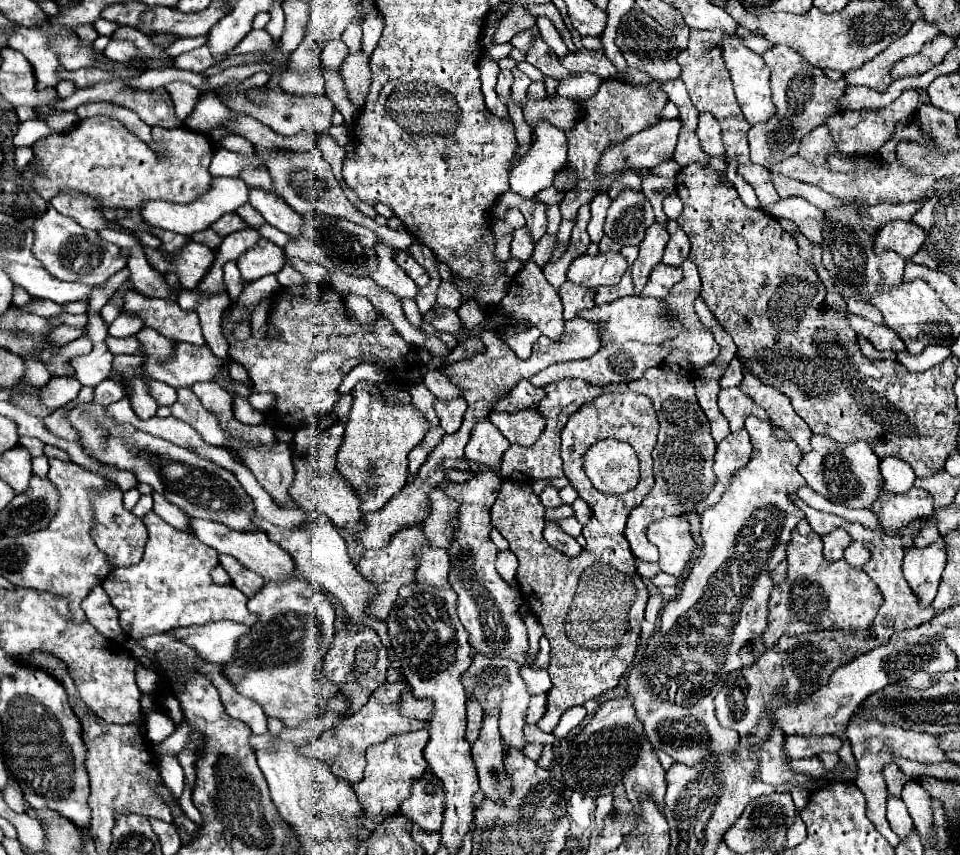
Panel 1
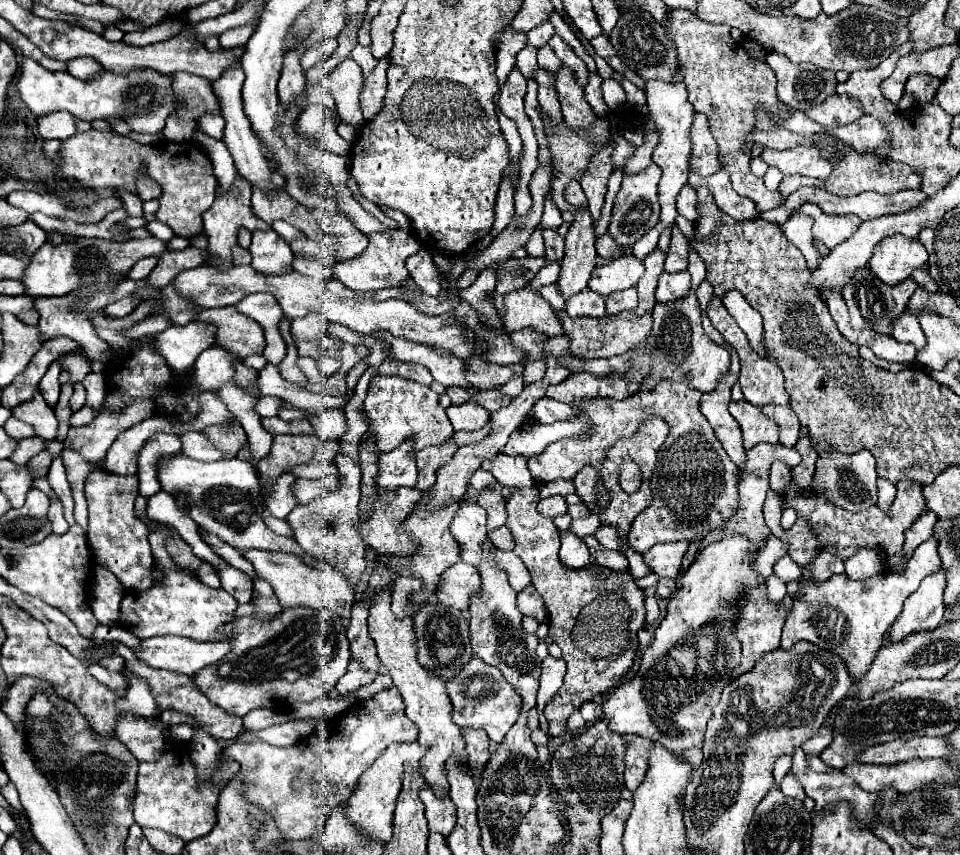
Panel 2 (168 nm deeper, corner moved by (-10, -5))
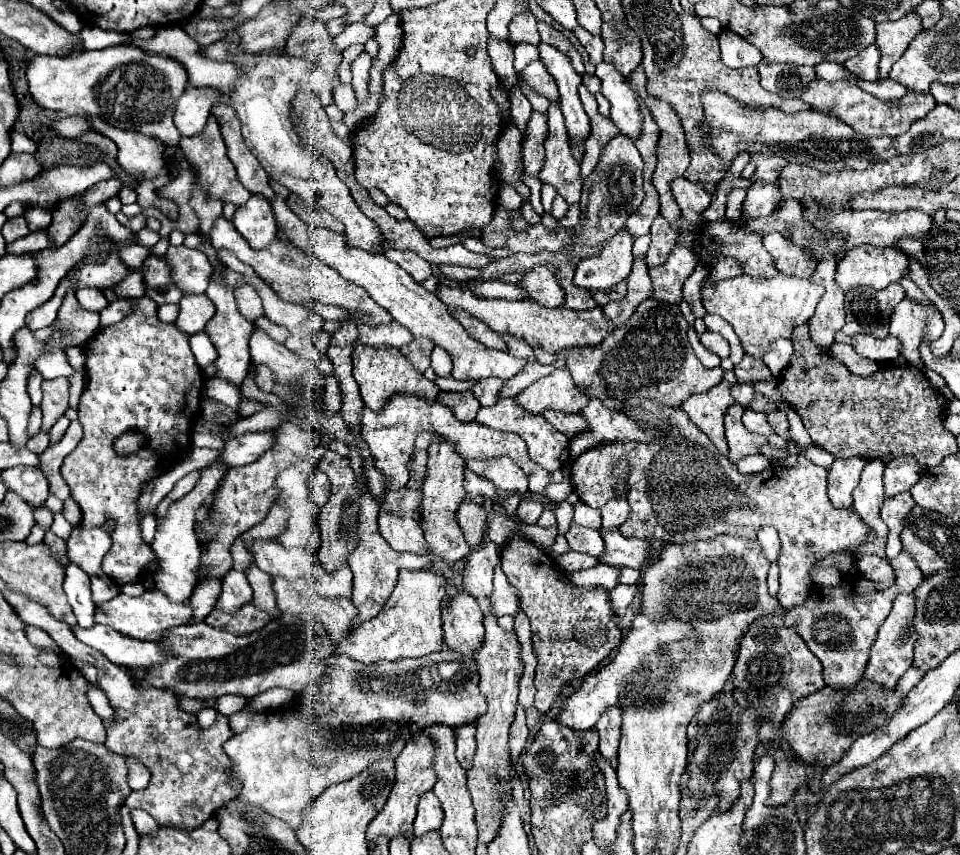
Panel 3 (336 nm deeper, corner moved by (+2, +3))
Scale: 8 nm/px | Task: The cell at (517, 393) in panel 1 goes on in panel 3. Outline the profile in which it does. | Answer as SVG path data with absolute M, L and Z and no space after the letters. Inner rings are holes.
M548 410L548 414L542 414L556 430L560 430L562 434L566 434L568 438L572 438L576 432L586 428L586 422L582 420L580 414L560 414L556 410Z

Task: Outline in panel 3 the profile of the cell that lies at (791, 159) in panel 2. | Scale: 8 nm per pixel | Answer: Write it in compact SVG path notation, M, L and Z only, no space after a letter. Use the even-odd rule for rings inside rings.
M752 154L750 160L756 164L756 172L752 176L754 182L776 182L780 176L780 170L788 164L786 158L780 158L776 154L766 156L766 154Z

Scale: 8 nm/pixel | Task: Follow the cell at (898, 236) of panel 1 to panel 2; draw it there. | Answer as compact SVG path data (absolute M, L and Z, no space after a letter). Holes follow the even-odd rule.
M900 234L884 238L868 260L868 270L884 284L896 286L910 278L916 268L924 268L928 252L920 246L918 238L910 240Z

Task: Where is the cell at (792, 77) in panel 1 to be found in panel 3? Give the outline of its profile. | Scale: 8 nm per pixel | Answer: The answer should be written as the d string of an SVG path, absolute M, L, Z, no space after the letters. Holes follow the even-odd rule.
M760 62L758 72L762 88L782 98L798 98L804 92L804 86L816 78L816 70L812 66L796 64Z

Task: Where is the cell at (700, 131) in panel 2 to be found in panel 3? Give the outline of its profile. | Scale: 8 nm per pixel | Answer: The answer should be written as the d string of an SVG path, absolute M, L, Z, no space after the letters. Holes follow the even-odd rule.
M638 67L630 76L626 77L626 82L628 82L628 84L632 82L636 84L638 90L640 90L640 94L642 94L642 98L646 100L646 104L648 104L648 108L650 108L654 120L656 120L658 126L660 126L660 132L662 132L662 134L660 134L660 146L658 146L658 166L656 166L656 170L654 170L652 182L654 182L658 194L660 194L660 214L672 224L672 228L678 228L678 224L680 224L680 220L682 220L682 214L680 214L680 208L676 206L676 202L674 202L674 198L672 198L670 182L672 182L672 178L684 176L684 172L686 172L686 168L688 168L688 164L690 164L690 152L688 152L688 146L686 146L686 134L684 134L682 126L680 126L678 114L672 112L672 106L668 106L666 102L662 102L662 100L658 100L658 98L648 96L646 91L647 77L642 67Z

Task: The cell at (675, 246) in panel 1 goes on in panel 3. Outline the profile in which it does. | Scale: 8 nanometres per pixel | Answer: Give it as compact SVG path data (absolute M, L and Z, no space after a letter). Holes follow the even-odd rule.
M658 216L652 222L650 234L652 234L652 242L650 242L650 250L646 254L646 262L652 268L656 264L662 264L668 258L668 254L674 250L676 240L678 240L678 232L672 230L672 226L668 224L668 220L664 220L662 216Z

